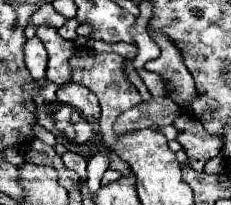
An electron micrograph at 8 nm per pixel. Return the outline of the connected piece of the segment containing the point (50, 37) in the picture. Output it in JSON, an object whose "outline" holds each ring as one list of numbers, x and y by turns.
{"outline":[[38,26,36,36,42,38,42,44,48,50,48,70,46,70,46,80,64,86,72,82,72,68,68,58,72,58,72,48,74,42,68,42,58,36,56,28,50,26]]}

